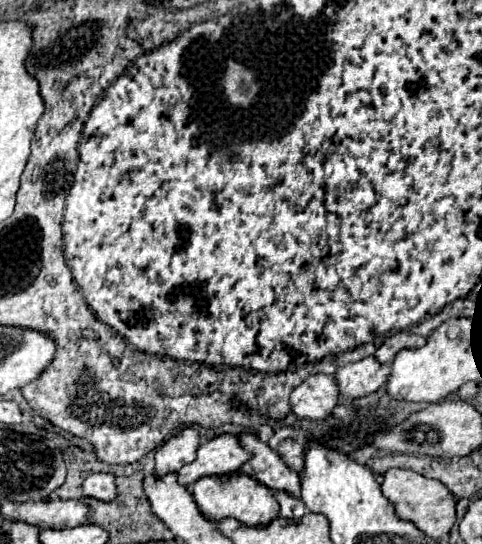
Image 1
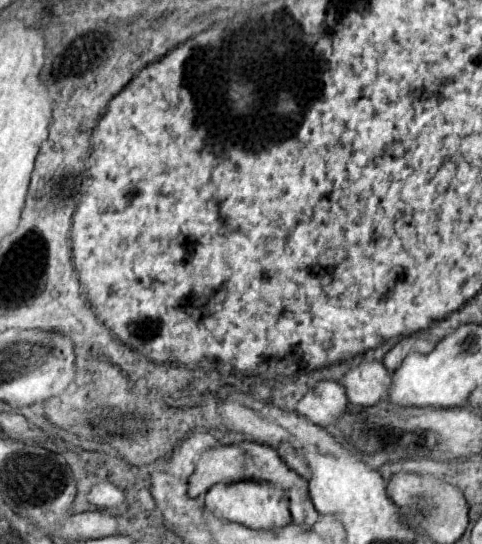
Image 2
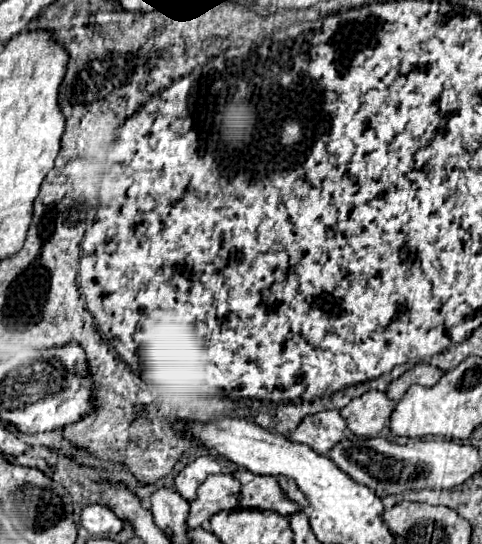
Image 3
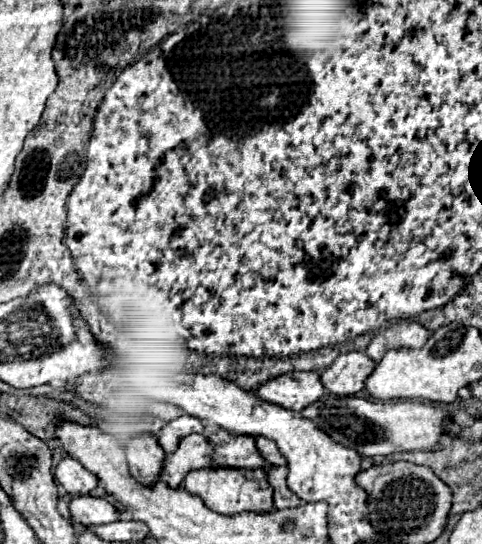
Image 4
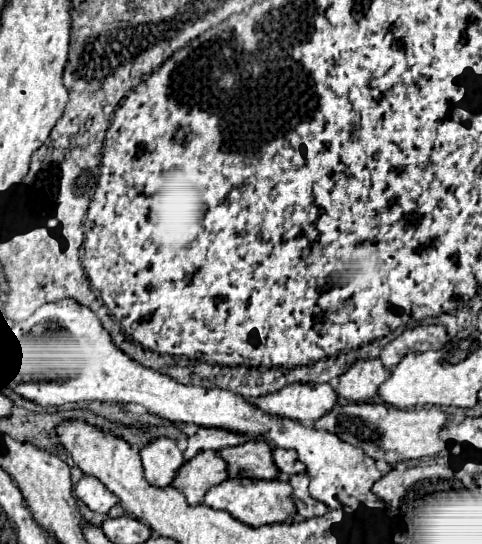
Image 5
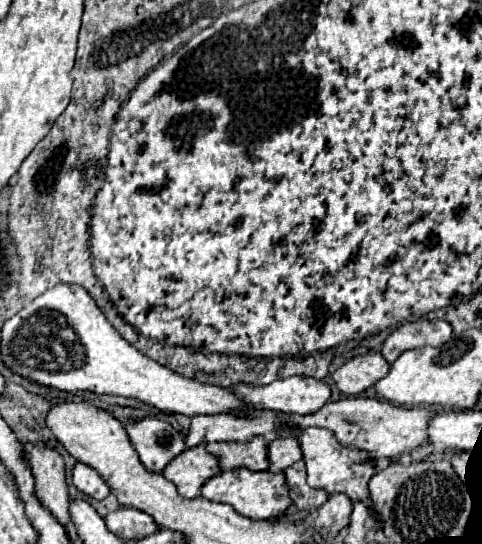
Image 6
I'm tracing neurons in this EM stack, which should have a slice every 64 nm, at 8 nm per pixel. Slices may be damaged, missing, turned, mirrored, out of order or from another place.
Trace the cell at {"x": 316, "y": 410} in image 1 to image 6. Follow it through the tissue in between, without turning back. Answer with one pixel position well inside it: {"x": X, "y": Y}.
{"x": 299, "y": 396}

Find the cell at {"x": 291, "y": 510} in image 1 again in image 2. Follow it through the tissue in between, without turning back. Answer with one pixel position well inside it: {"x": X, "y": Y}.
{"x": 302, "y": 512}

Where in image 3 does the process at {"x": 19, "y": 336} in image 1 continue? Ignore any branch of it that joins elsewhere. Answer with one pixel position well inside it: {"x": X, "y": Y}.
{"x": 39, "y": 391}

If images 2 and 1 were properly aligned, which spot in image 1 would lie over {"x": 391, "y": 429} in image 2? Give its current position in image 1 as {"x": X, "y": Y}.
{"x": 381, "y": 422}

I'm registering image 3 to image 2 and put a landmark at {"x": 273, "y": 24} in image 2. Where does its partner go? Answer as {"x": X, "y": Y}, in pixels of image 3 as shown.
{"x": 279, "y": 55}

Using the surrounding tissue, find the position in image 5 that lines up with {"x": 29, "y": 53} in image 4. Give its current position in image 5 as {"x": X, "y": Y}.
{"x": 33, "y": 76}

